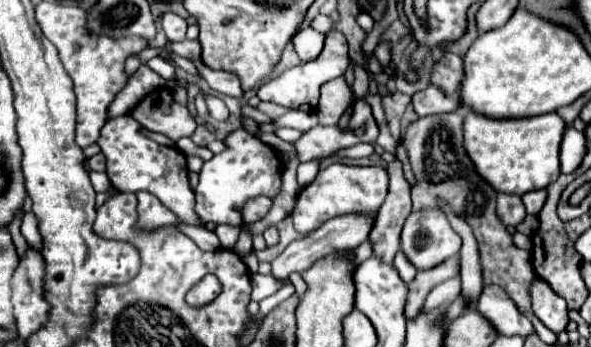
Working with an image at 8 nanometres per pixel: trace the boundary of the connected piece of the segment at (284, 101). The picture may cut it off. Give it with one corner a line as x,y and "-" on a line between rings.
331,29
325,35
325,47
323,47
323,51
321,51
321,55
317,59
301,63
301,65
285,71
283,75
279,75
279,79
271,79
269,83
261,85
259,88
259,99
261,101
275,101
279,105
293,107
293,109
299,109
303,105
315,109
317,103
319,103
319,89
321,89
321,85
331,81
331,79
335,79
335,77
341,77
347,67
349,67
347,39
345,39
345,35
341,31

